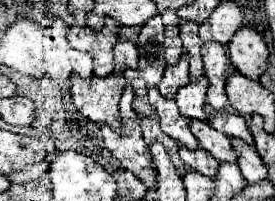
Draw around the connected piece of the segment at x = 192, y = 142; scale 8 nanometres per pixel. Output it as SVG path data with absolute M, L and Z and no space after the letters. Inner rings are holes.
M154 88L154 90L148 90L148 102L156 108L160 118L160 128L164 130L164 134L168 134L172 140L186 146L188 150L198 150L198 140L190 132L188 120L182 118L172 98L162 98L162 94L158 94L158 90Z

